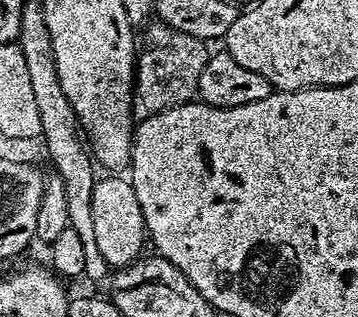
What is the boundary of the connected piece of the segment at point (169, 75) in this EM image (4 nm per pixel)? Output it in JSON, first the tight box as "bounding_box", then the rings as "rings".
{"bounding_box":[135,23,210,113],"rings":[[[163,23],[149,32],[151,49],[138,55],[135,94],[148,113],[159,113],[181,103],[190,102],[198,93],[201,72],[210,58],[208,45],[202,39],[177,32]]]}

